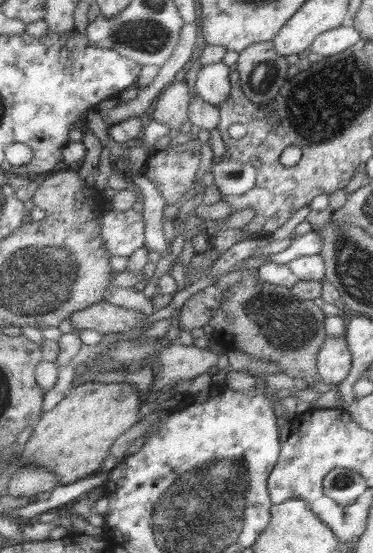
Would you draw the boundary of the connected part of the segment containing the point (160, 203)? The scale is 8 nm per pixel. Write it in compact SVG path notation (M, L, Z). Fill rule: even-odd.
M145 173L133 176L136 184L144 198L144 209L142 216L146 223L146 244L149 249L158 251L161 256L170 254L168 239L164 238L164 210L168 206L167 200L162 196L160 190Z

